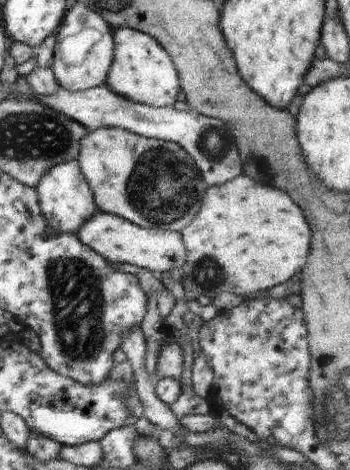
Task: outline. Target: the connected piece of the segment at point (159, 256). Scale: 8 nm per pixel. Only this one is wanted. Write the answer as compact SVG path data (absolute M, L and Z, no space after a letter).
M99 210L76 232L76 237L110 263L135 264L139 268L151 270L157 276L171 272L174 268L182 268L187 258L187 249L180 232L159 227L141 228L120 216Z

